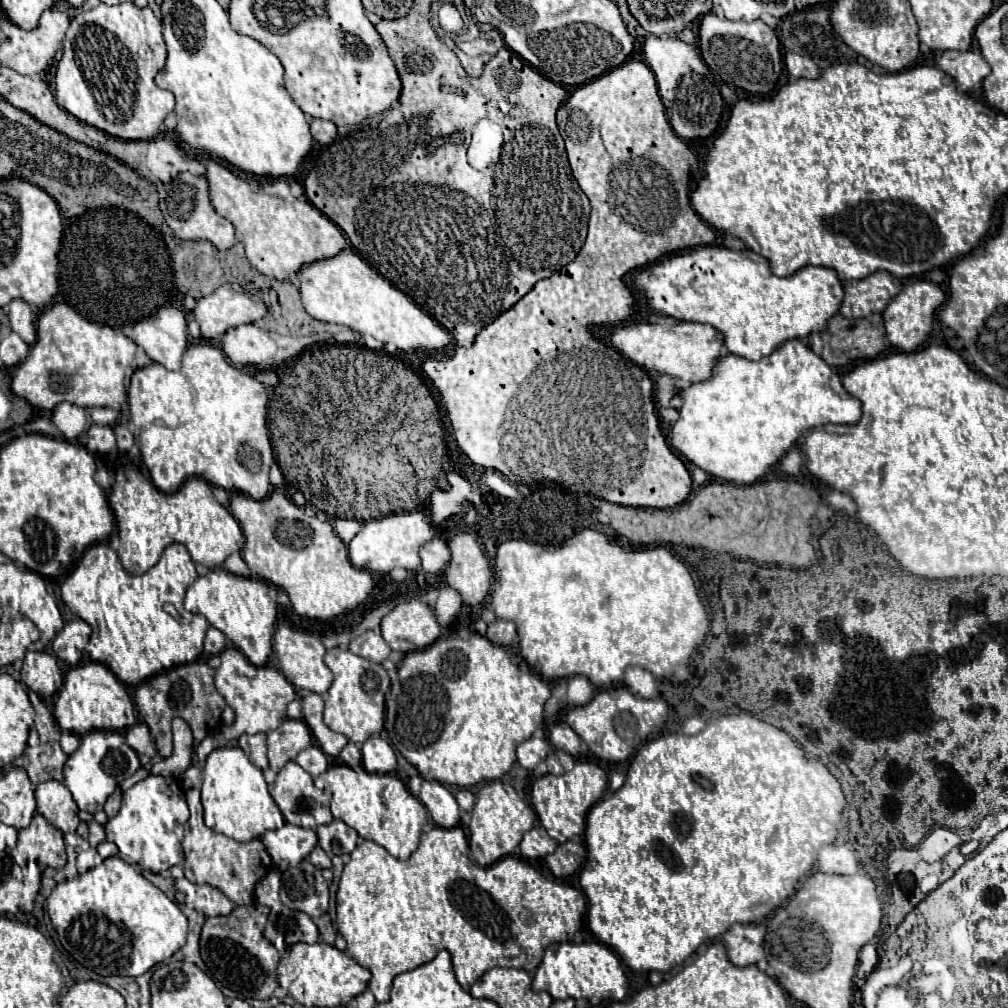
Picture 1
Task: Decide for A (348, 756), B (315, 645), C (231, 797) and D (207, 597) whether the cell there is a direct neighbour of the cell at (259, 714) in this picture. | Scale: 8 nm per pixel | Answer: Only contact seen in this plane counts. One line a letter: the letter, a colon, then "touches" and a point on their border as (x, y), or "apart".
A: apart
B: touches (286, 678)
C: touches (220, 747)
D: touches (246, 657)

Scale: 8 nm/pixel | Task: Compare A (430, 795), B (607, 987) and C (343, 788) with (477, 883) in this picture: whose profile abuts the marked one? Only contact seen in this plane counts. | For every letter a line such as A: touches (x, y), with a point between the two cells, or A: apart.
A: touches (446, 827)
B: touches (546, 948)
C: touches (390, 853)

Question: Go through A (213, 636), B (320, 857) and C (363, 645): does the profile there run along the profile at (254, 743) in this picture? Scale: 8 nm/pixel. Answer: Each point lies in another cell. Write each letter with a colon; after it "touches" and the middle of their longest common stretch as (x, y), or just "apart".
A: apart
B: apart
C: apart

